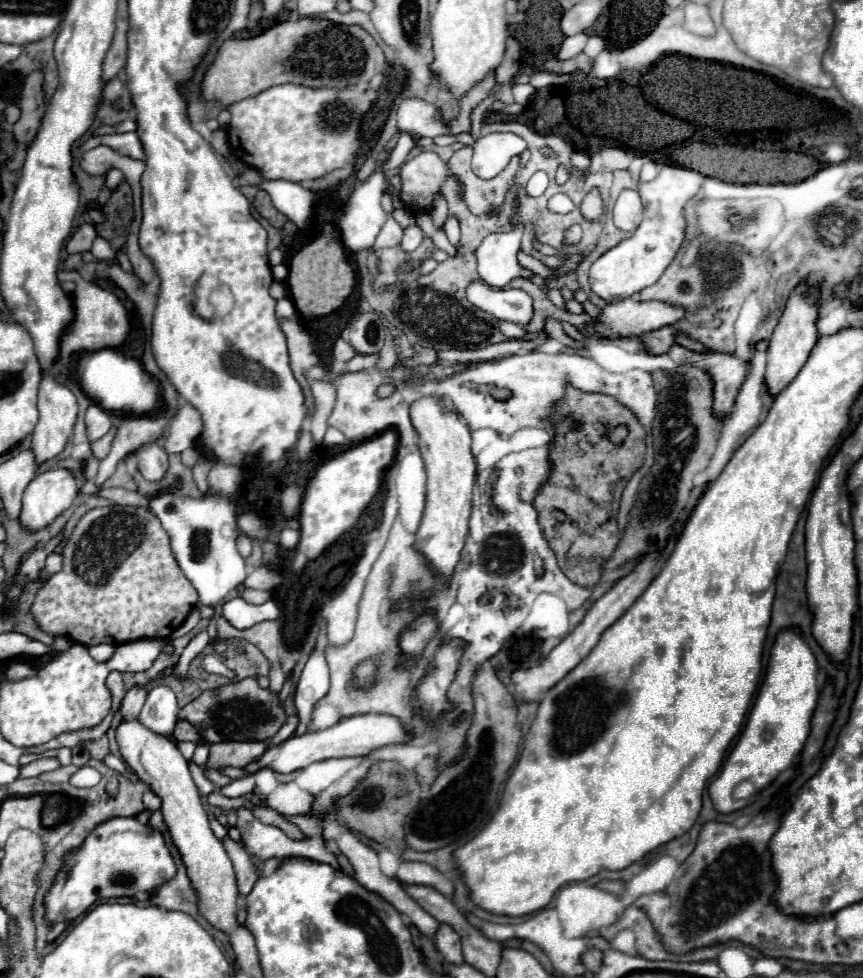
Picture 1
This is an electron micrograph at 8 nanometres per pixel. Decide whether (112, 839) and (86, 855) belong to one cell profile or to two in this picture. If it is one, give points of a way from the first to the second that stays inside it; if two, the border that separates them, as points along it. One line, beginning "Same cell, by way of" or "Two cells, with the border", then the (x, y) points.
Same cell, by way of (96, 847)

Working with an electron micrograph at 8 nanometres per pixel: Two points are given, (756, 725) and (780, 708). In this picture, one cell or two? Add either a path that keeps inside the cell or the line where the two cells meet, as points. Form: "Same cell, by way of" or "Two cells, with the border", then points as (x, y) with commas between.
Same cell, by way of (764, 710)

